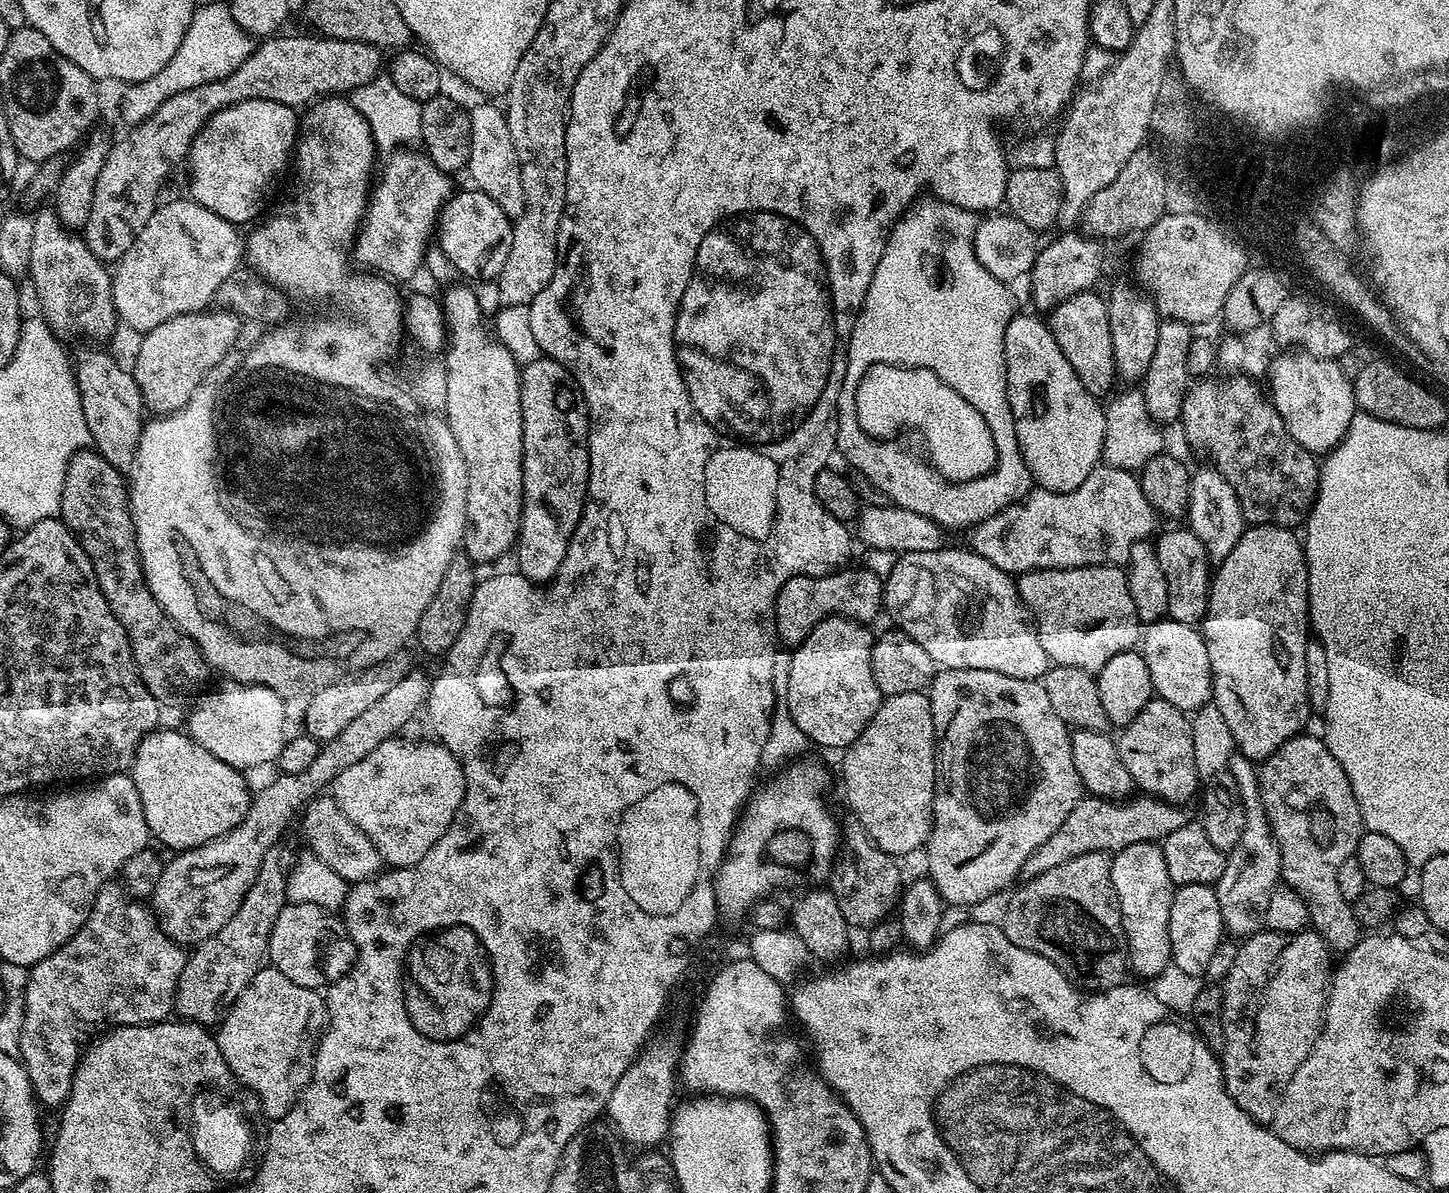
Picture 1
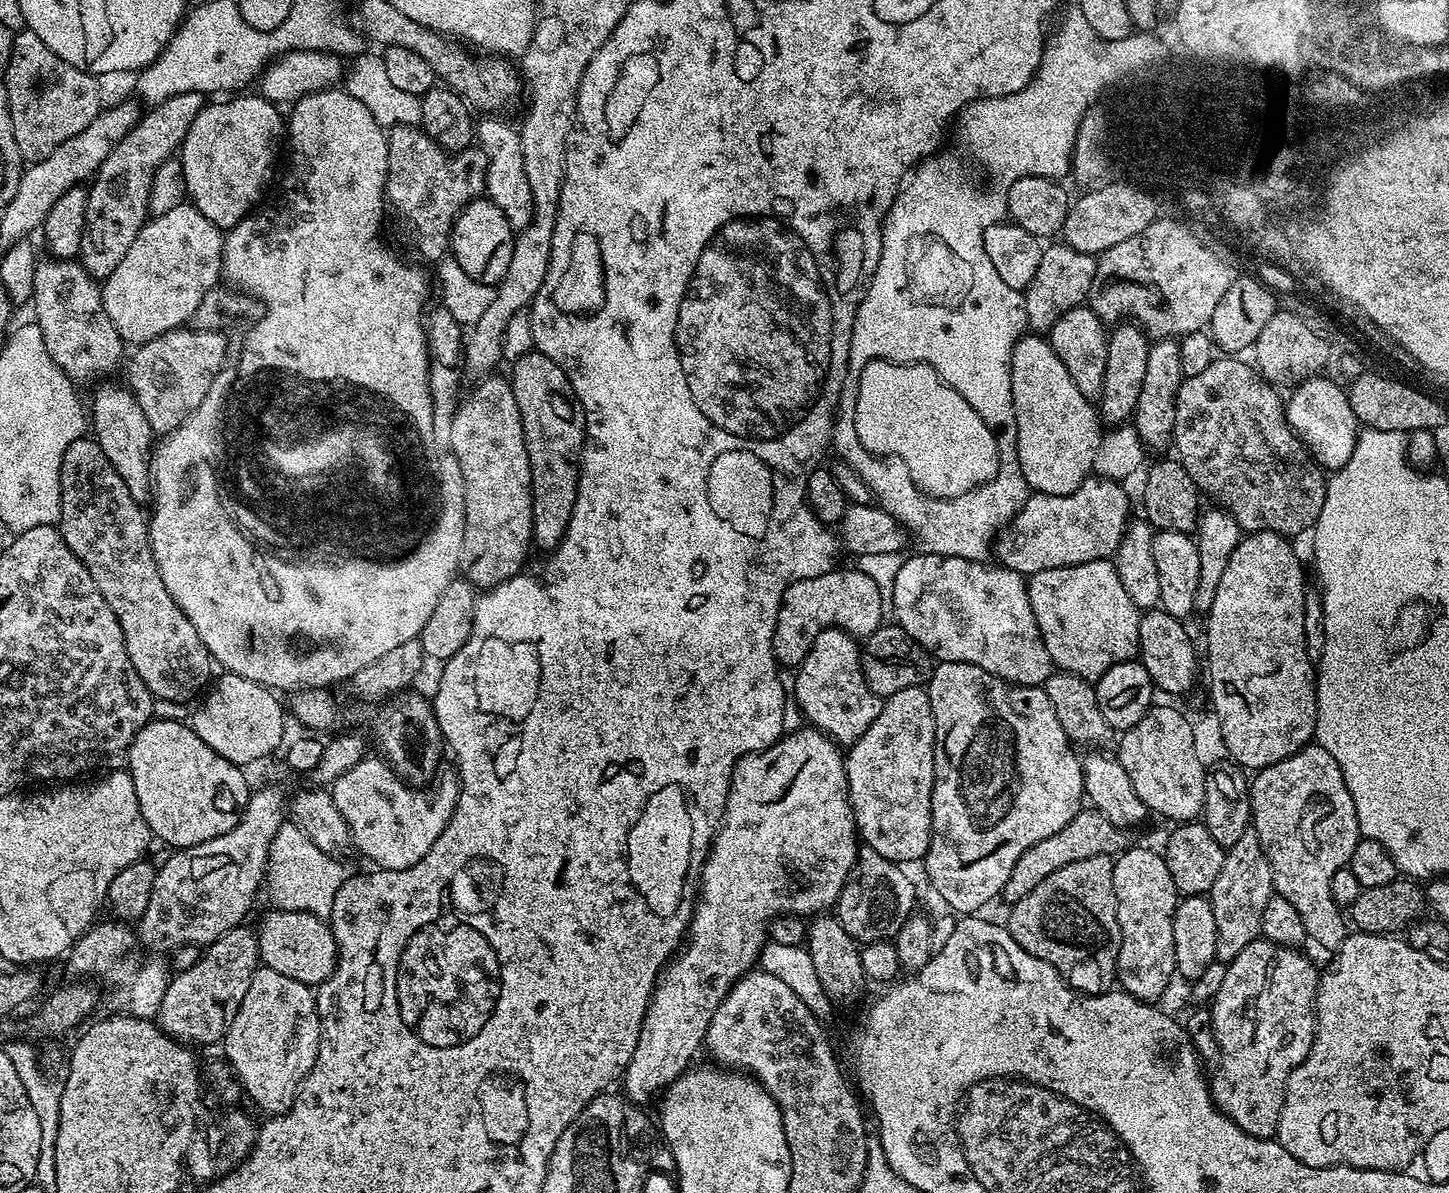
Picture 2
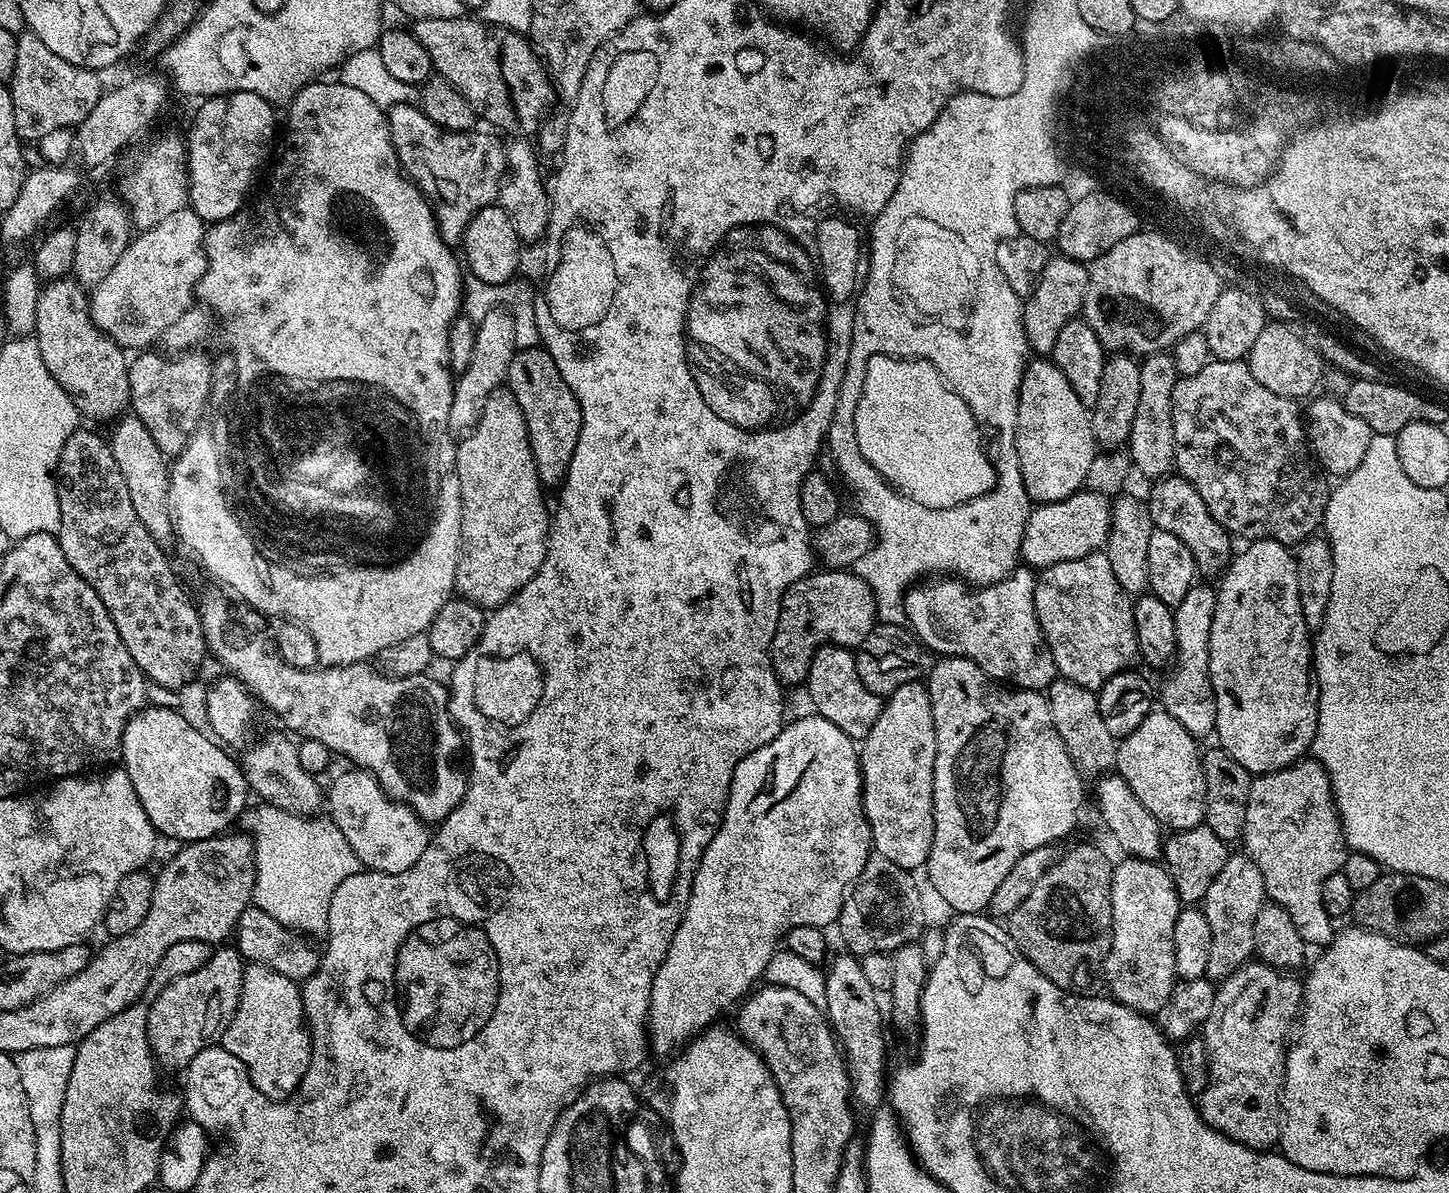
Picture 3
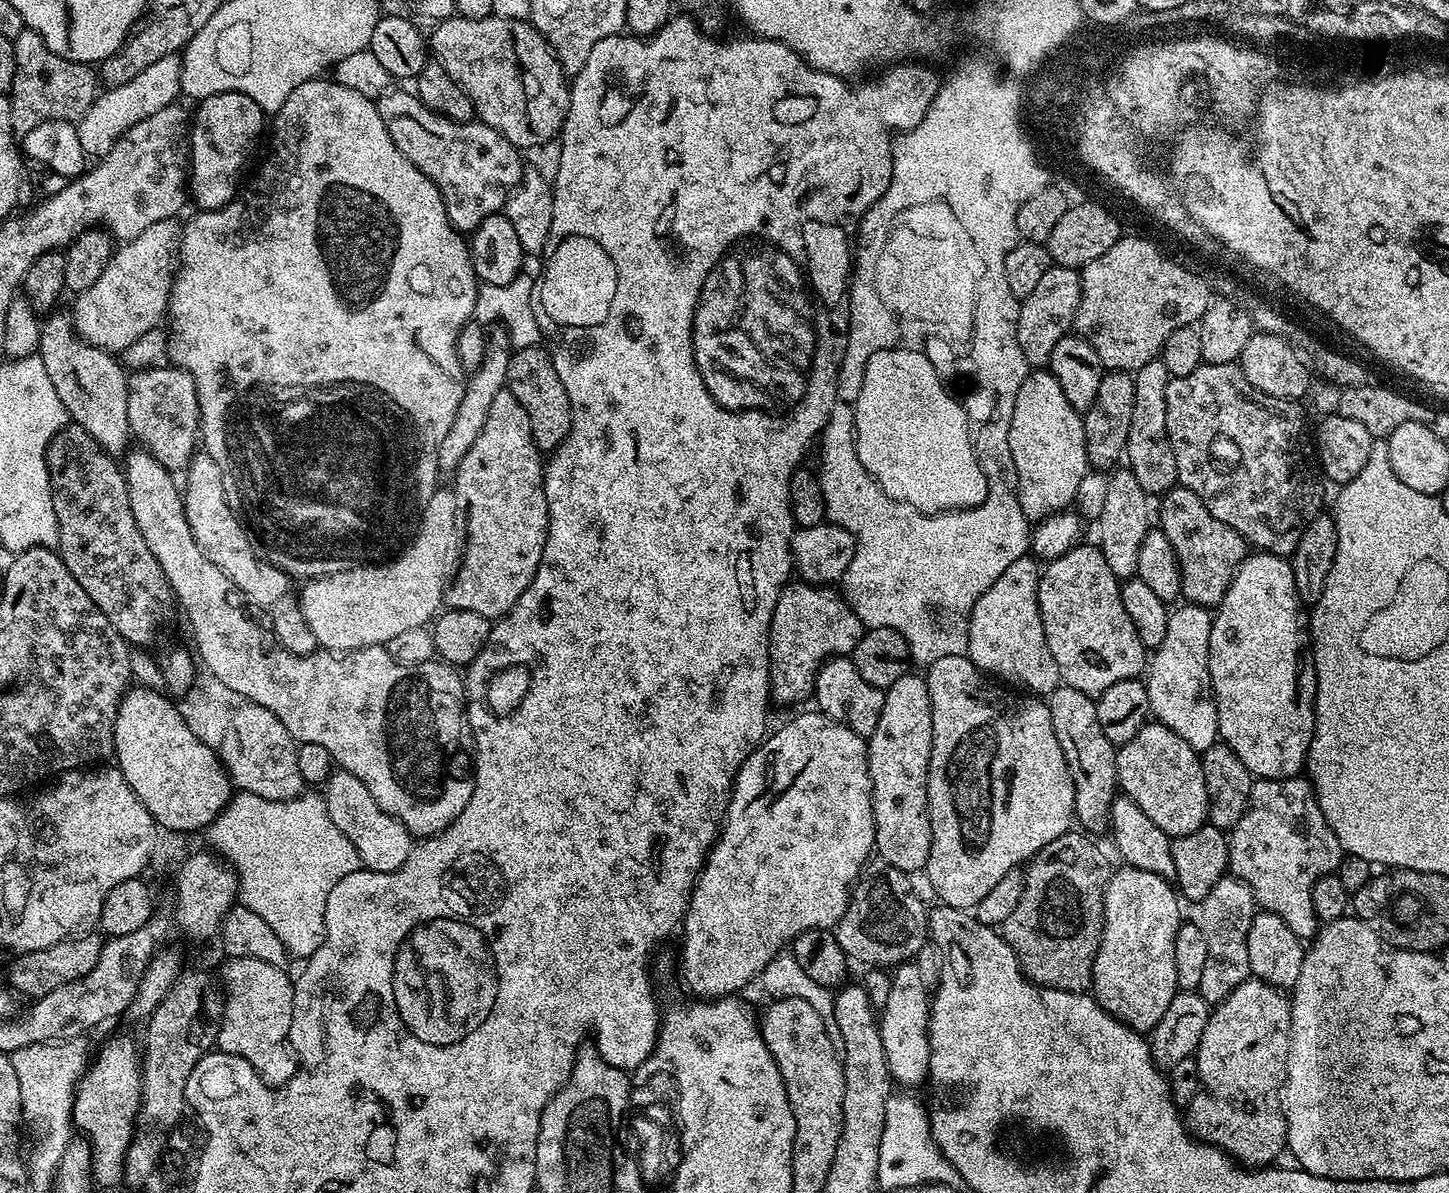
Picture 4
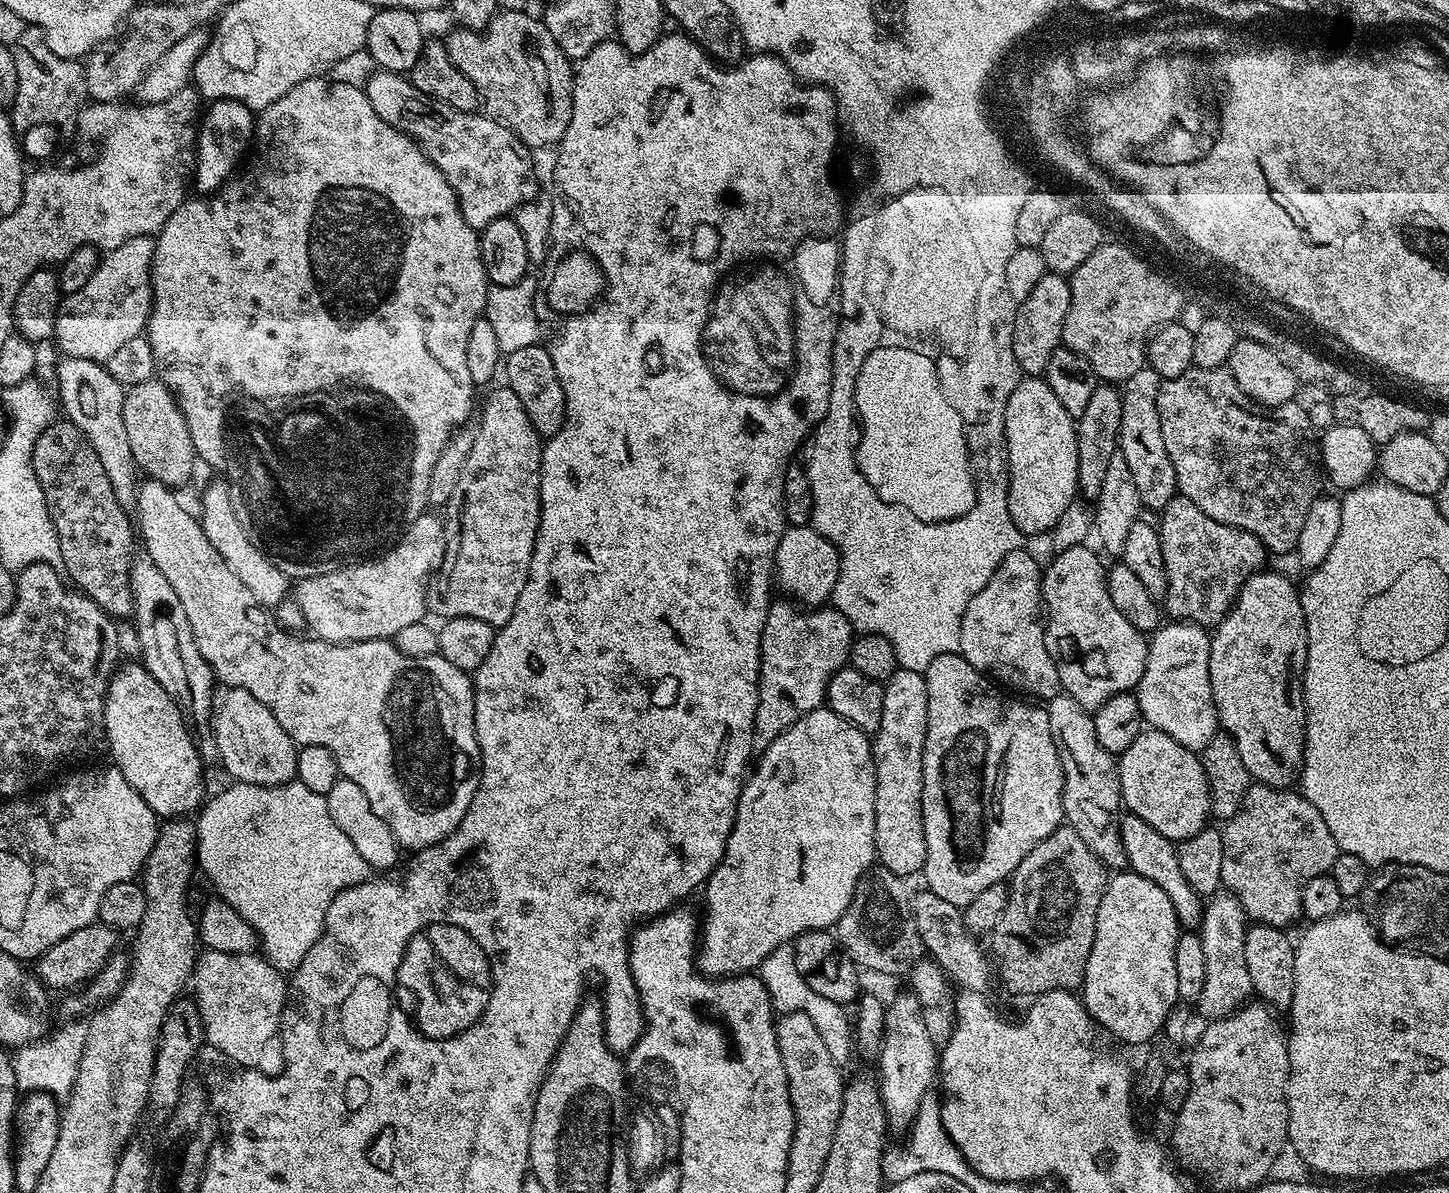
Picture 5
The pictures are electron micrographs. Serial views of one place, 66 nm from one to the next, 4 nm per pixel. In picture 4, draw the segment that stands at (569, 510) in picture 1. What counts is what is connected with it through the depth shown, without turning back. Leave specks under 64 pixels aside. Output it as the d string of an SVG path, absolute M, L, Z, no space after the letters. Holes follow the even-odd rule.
M536 344L526 349L515 349L510 358L506 388L514 394L514 398L518 398L518 402L522 402L522 410L526 410L530 418L530 430L541 453L555 452L570 434L572 407L566 386L562 386L562 378L558 378L558 370L554 370L547 347Z

